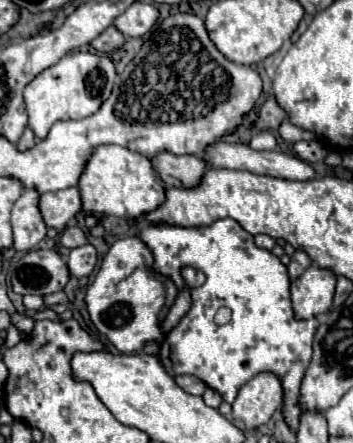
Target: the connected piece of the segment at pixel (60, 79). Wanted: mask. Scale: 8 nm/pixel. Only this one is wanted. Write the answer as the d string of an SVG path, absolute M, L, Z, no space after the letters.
M92 52L66 54L58 64L40 72L24 90L24 102L30 116L30 128L36 138L46 138L56 120L78 120L92 116L110 96L116 78L116 68L110 58Z

